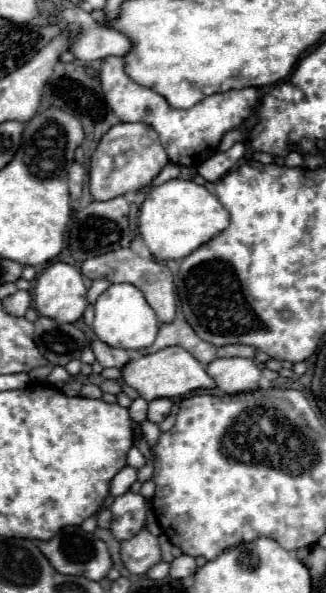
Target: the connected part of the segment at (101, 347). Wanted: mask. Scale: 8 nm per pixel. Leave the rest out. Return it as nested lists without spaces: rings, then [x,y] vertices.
[[[98,339],[92,341],[92,351],[96,355],[96,361],[102,365],[102,367],[118,367],[122,369],[128,361],[130,361],[130,353],[126,349],[114,349]]]

